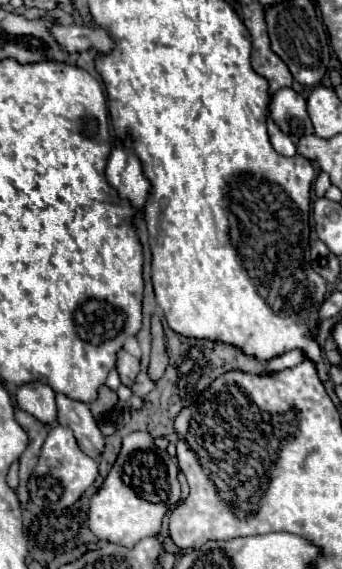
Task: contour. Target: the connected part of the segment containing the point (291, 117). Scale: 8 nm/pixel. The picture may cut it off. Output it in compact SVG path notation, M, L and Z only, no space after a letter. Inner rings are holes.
M280 89L272 97L270 115L286 135L302 137L314 131L314 125L306 109L306 99L298 95L294 89Z

